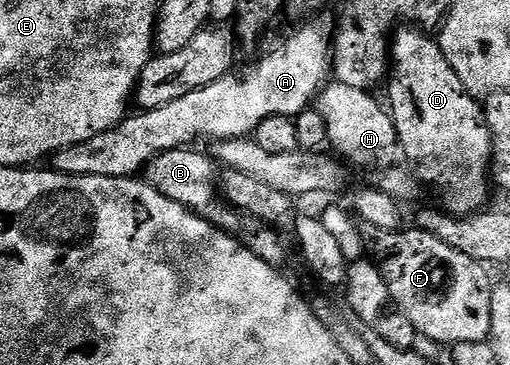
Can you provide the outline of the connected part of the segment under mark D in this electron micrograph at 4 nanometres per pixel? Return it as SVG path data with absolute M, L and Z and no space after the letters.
M398 27L390 43L390 101L388 112L394 118L398 148L407 157L409 168L423 186L431 185L442 196L441 208L455 217L469 217L487 208L486 200L492 190L492 154L494 138L486 126L483 106L476 102L475 94L467 91L460 75L452 71L444 51L429 32L417 27Z

